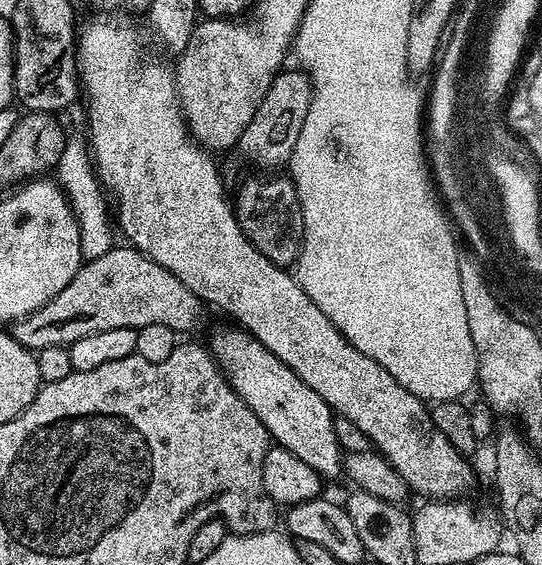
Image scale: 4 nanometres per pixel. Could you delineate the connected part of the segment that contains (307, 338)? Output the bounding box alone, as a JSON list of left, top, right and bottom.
[77,20,473,498]

